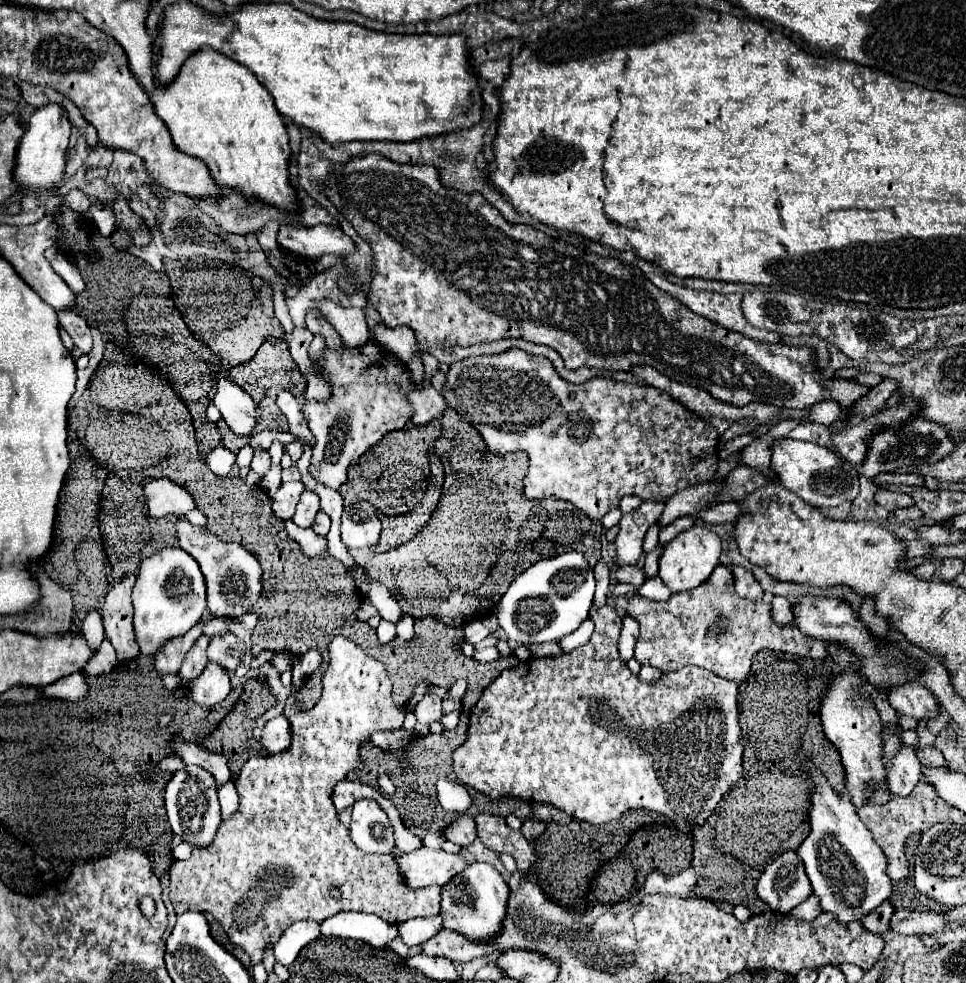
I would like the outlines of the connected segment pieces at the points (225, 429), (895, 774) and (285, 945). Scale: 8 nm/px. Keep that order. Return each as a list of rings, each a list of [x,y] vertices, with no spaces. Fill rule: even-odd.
[[[223,419],[217,423],[217,427],[220,435],[222,436],[223,446],[232,451],[234,454],[237,454],[240,448],[249,444],[250,438],[252,437],[252,435],[235,435]]]
[[[900,745],[896,755],[890,759],[890,771],[886,775],[886,785],[890,795],[906,797],[912,793],[914,785],[920,781],[918,777],[920,763],[914,755],[914,749],[908,745]]]
[[[296,921],[282,933],[278,943],[274,944],[273,951],[276,961],[282,965],[292,965],[298,957],[300,949],[310,941],[318,939],[318,923],[314,921]]]

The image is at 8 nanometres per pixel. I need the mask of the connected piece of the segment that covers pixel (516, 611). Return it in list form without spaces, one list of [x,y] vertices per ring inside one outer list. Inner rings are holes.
[[[568,551],[530,565],[496,603],[494,615],[500,629],[512,641],[522,645],[558,641],[560,637],[574,633],[588,617],[594,599],[594,587],[594,571],[586,557],[578,551]]]

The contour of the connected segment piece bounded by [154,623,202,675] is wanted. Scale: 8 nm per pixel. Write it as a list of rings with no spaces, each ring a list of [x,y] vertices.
[[[198,623],[196,627],[192,627],[188,633],[180,635],[180,637],[172,637],[170,641],[166,641],[156,653],[154,653],[154,667],[160,675],[174,675],[180,665],[182,659],[186,655],[186,651],[190,649],[190,645],[202,635],[202,623]]]

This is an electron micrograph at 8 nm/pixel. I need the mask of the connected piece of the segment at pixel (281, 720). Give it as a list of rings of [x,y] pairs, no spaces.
[[[280,715],[266,723],[260,741],[268,753],[278,753],[278,751],[286,751],[290,747],[290,739],[292,739],[290,723],[284,715]]]

